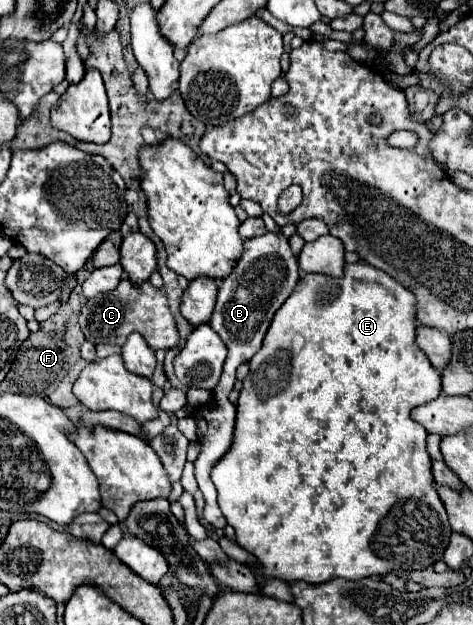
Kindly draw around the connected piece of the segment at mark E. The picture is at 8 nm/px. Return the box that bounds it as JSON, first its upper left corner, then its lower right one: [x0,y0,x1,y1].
[212,261,452,583]

